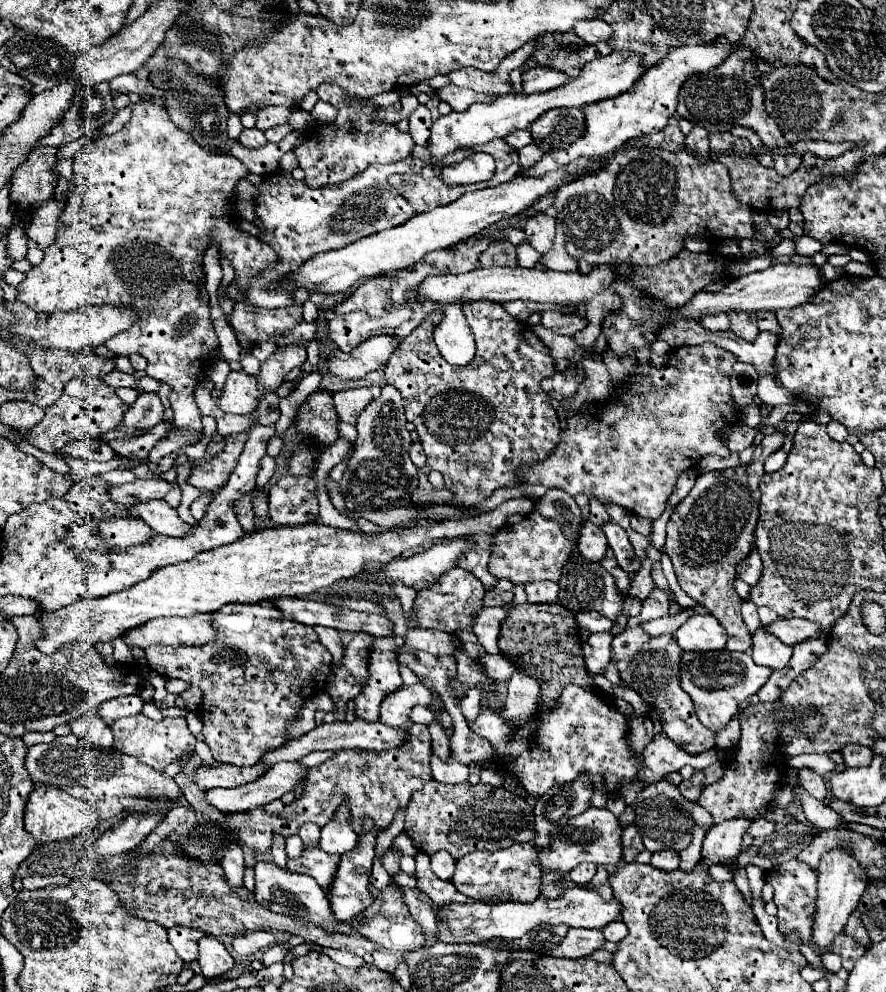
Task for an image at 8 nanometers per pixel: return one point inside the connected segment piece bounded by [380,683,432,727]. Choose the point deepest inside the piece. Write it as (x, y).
(395, 710)

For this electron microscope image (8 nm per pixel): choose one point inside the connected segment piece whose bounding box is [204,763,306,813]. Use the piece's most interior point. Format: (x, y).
(278, 780)

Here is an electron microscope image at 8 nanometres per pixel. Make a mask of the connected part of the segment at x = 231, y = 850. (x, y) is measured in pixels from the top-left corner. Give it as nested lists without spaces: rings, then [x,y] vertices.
[[[236,843],[232,847],[228,847],[228,851],[224,851],[224,859],[220,863],[224,867],[228,885],[230,887],[240,887],[242,885],[242,875],[244,875],[242,847],[236,847]]]

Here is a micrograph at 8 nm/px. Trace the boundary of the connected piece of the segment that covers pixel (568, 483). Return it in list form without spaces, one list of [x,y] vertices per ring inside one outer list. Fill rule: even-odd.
[[[702,343],[692,347],[672,349],[660,369],[652,367],[650,373],[640,373],[634,367],[624,385],[616,385],[610,397],[602,403],[596,403],[590,411],[578,411],[568,415],[566,429],[560,431],[560,443],[556,451],[544,463],[532,463],[524,475],[520,475],[520,485],[524,495],[530,499],[540,499],[548,489],[562,489],[568,495],[576,497],[584,493],[596,497],[602,505],[618,505],[634,515],[656,521],[666,509],[666,501],[676,487],[680,473],[696,467],[700,459],[708,455],[728,457],[730,451],[720,439],[720,431],[732,423],[740,421],[736,411],[732,391],[730,391],[730,373],[736,357],[714,343]]]

